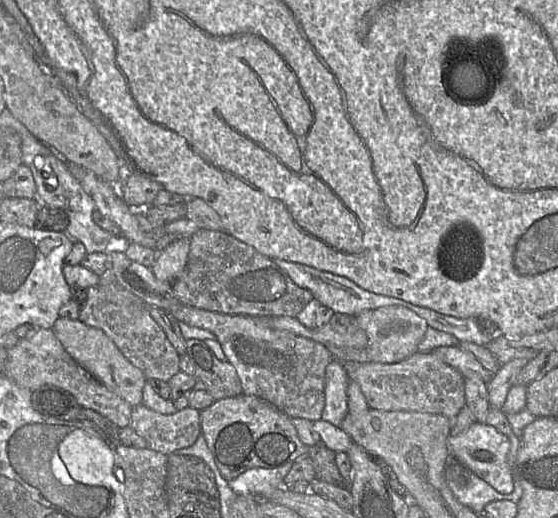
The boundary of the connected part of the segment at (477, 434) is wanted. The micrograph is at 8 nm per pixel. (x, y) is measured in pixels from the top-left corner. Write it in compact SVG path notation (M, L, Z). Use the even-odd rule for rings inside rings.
M474 422L465 431L448 438L450 461L456 460L502 494L513 491L513 475L508 460L510 442L506 435L486 423Z

